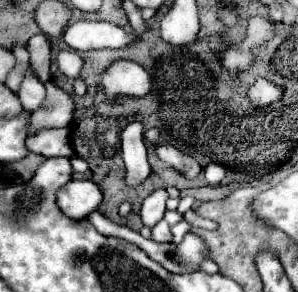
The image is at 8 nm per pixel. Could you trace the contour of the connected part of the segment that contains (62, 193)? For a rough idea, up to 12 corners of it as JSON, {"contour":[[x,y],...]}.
{"contour":[[71,180],[57,206],[71,220],[85,220],[101,202],[91,180]]}

